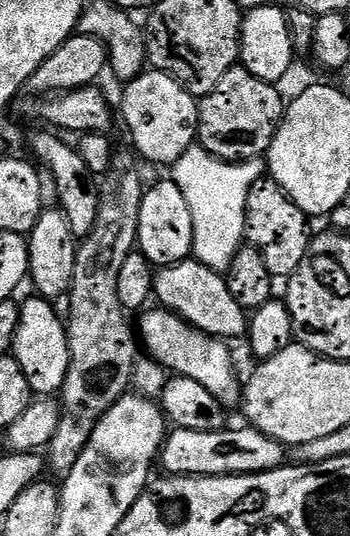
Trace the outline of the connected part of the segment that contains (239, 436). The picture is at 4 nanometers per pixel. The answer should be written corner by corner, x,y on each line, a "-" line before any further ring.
226,427
219,431
187,431
174,428
166,436
159,454
159,465
174,477
242,477
248,473
266,473
286,464
286,446
263,435
258,429

